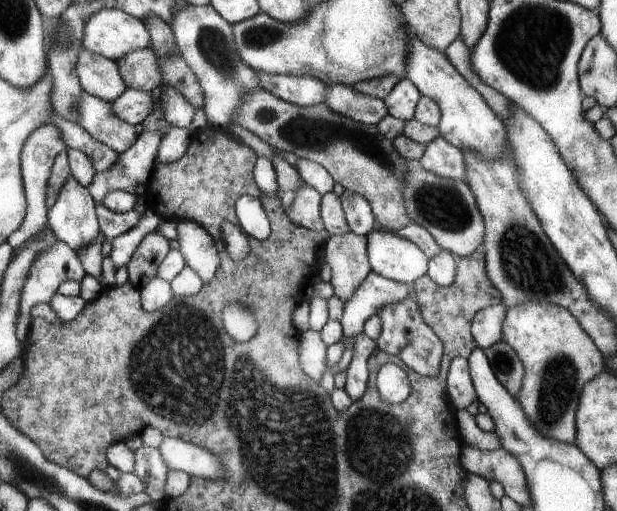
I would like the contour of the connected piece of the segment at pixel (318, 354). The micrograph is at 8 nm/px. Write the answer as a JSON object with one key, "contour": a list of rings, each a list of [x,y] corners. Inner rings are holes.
{"contour":[[[309,329],[300,333],[299,364],[301,364],[303,372],[318,384],[327,368],[327,349],[328,346],[323,342],[319,330]]]}

